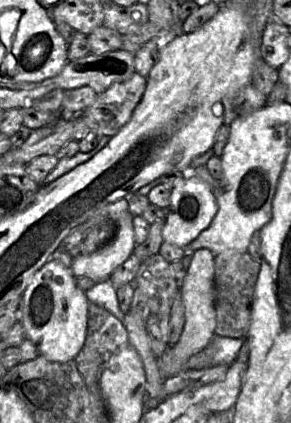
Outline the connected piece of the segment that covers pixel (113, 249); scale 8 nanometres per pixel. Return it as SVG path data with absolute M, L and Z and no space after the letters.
M129 210L122 213L116 233L106 245L89 255L74 257L70 268L73 275L89 277L96 283L108 280L112 272L132 255L137 245L133 218Z

